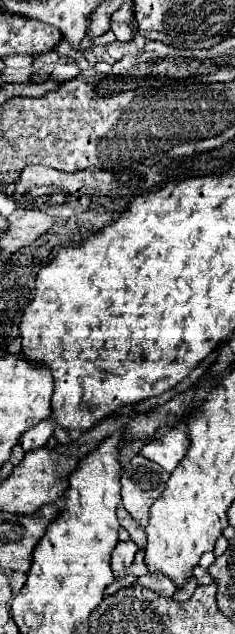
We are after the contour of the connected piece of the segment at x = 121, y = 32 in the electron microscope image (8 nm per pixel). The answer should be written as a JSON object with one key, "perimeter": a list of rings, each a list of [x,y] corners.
{"perimeter":[[[112,24],[112,32],[118,42],[130,42],[132,40],[132,28],[128,24]]]}

